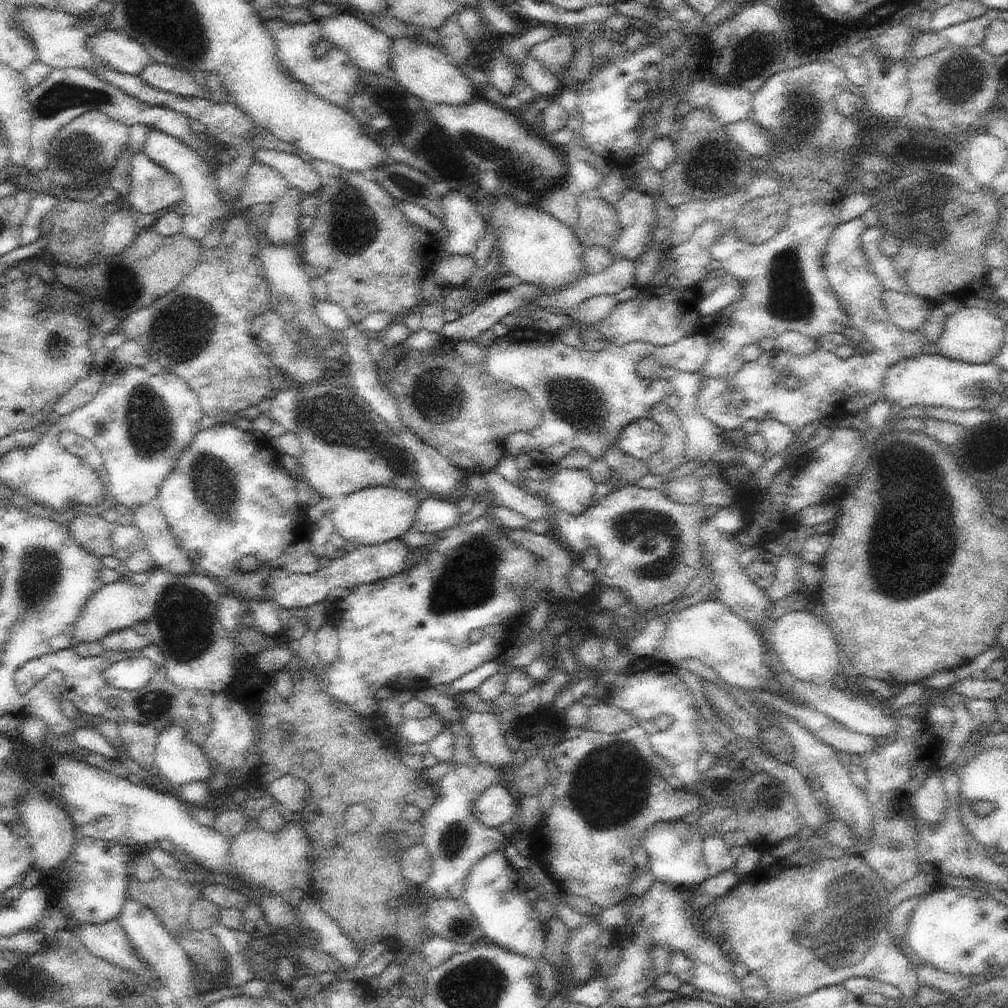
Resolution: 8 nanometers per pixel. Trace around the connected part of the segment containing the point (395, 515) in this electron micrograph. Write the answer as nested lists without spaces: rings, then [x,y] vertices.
[[[387,486],[357,490],[351,496],[337,500],[335,510],[331,512],[335,532],[341,534],[349,542],[349,548],[379,546],[389,540],[399,540],[401,534],[411,530],[419,500],[421,500],[419,494],[397,490],[397,488],[387,488]]]

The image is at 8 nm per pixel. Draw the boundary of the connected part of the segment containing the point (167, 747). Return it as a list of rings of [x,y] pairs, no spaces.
[[[171,726],[163,730],[157,736],[157,746],[155,746],[155,774],[165,776],[165,780],[179,792],[179,786],[185,786],[191,780],[199,780],[209,784],[211,778],[215,778],[217,770],[211,766],[209,758],[205,756],[201,744],[195,742],[197,738],[193,734],[187,734],[183,726]]]

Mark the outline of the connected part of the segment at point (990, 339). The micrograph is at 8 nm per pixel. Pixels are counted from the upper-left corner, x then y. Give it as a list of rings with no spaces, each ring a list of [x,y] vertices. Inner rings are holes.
[[[967,300],[961,310],[947,316],[947,320],[943,322],[941,338],[935,344],[941,350],[941,356],[949,360],[967,364],[989,364],[1001,352],[1001,346],[1005,342],[1005,330],[1007,322],[1001,320],[1001,316],[993,310],[993,306],[983,306],[975,304],[973,300]]]

